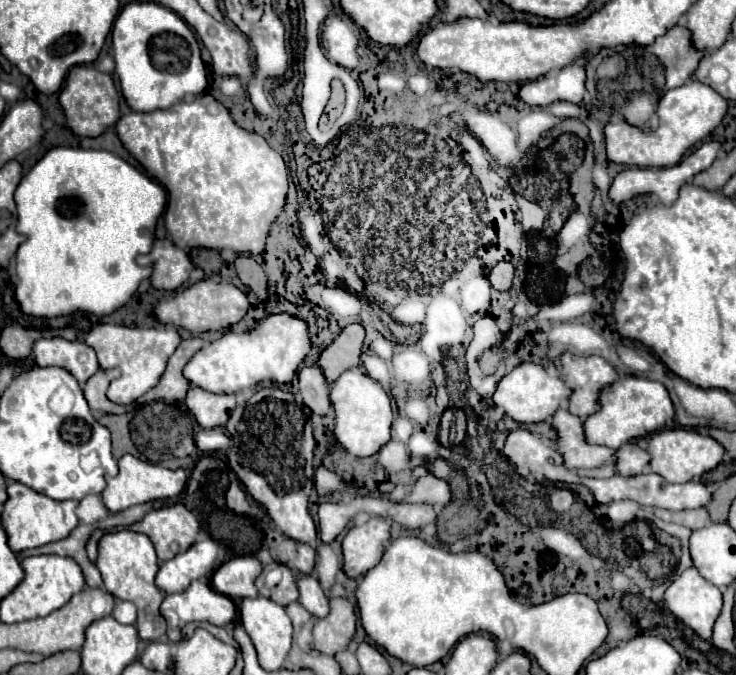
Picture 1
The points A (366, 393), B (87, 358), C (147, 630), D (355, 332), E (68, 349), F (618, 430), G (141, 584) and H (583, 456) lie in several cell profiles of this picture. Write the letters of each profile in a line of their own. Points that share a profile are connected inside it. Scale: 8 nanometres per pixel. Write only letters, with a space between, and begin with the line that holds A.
A
B E
C G
D
F
H

